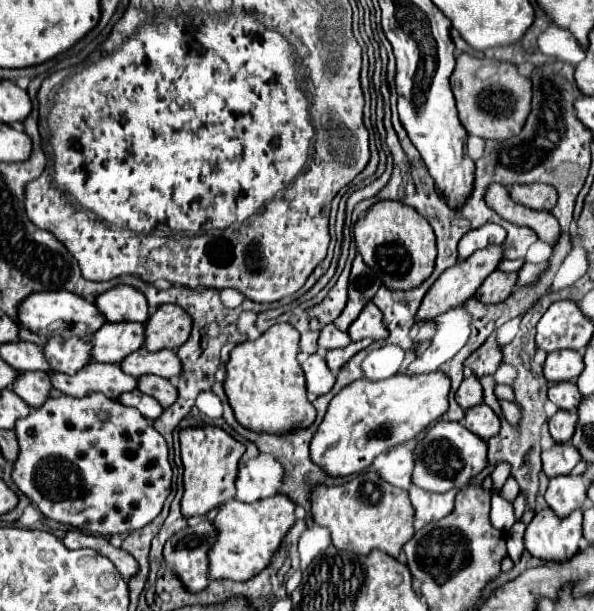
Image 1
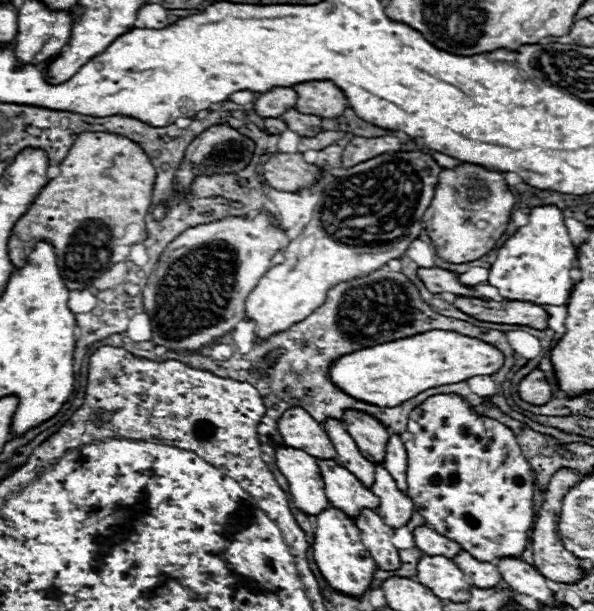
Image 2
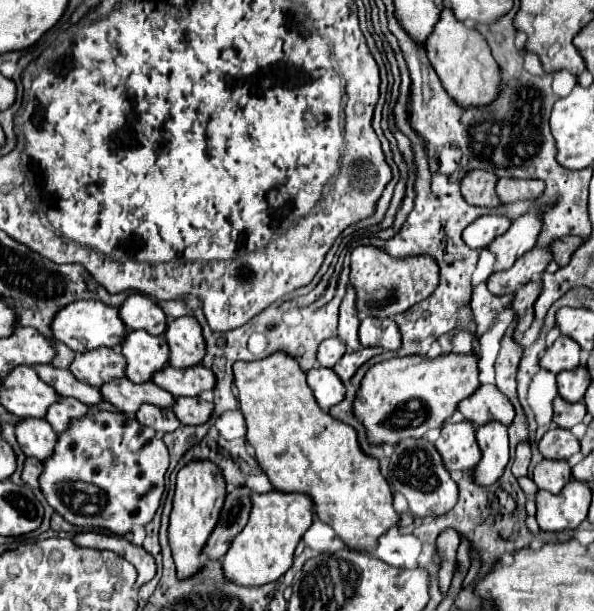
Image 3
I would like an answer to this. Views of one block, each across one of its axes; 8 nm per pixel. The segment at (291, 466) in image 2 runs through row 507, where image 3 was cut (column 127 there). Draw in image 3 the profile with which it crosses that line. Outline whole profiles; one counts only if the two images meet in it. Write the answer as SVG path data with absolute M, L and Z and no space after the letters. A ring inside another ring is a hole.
M138 292L130 294L122 302L118 314L128 330L146 330L148 334L154 336L166 330L166 314L146 294L138 294Z

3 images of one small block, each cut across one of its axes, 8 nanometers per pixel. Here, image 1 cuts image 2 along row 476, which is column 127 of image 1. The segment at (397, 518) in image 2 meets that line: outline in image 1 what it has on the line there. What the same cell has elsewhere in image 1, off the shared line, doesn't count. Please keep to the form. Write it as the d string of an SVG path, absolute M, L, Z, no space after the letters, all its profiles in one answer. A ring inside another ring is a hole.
M90 362L76 376L66 376L60 372L50 374L52 386L64 394L82 398L90 392L100 392L106 398L118 398L118 394L138 388L138 378L128 376L116 364Z

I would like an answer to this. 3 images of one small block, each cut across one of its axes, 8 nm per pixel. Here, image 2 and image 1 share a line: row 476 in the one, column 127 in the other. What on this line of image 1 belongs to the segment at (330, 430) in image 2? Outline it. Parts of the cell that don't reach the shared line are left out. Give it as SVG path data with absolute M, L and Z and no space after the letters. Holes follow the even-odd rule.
M146 348L136 350L120 362L122 372L138 378L144 374L154 374L160 378L178 378L182 374L182 362L172 350L148 352Z

